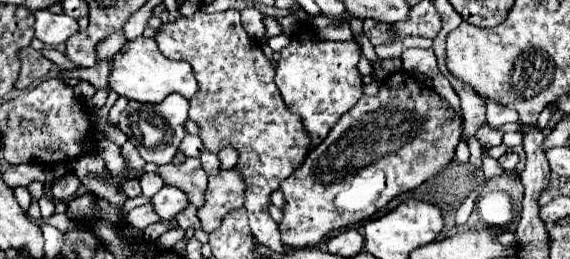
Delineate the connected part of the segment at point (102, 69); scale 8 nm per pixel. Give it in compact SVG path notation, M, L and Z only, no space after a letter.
M111 59L105 61L105 63L97 63L89 69L74 69L72 71L63 72L62 79L78 78L81 81L87 81L91 83L95 89L107 89L107 73L109 73L109 67L111 65Z

